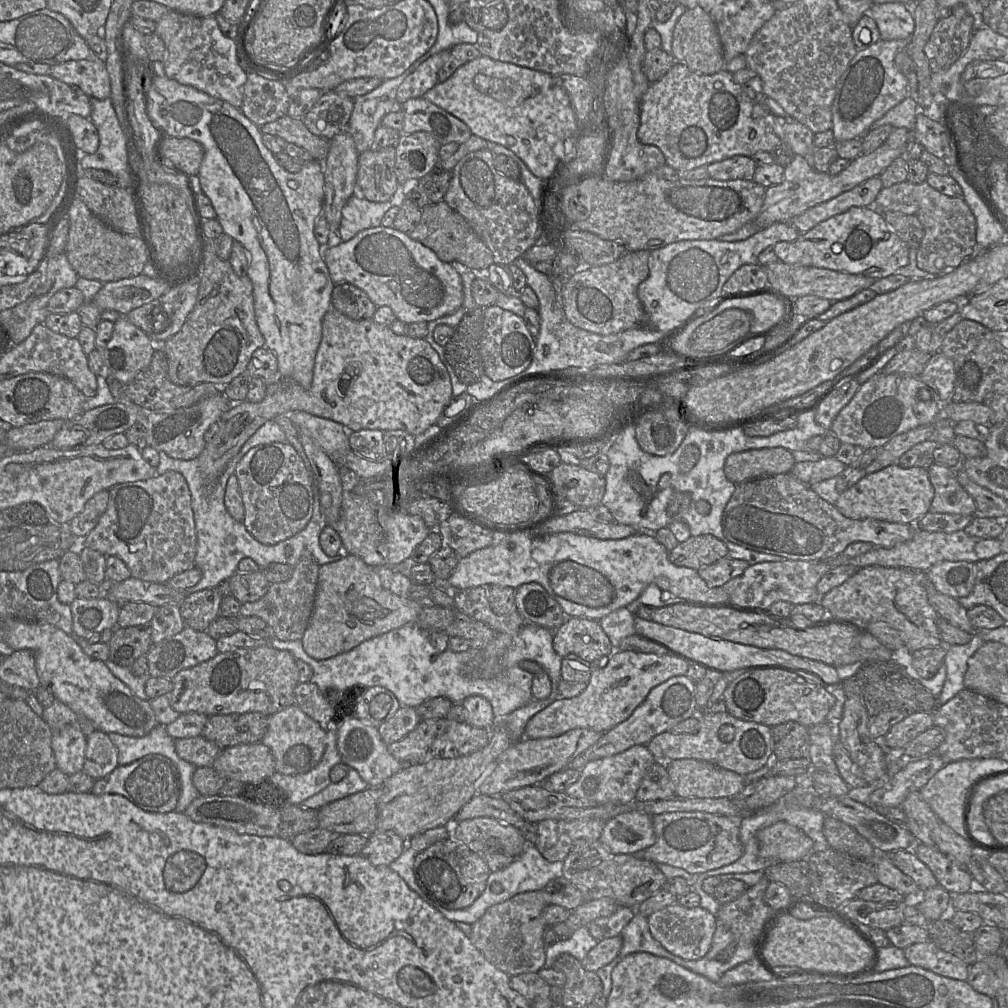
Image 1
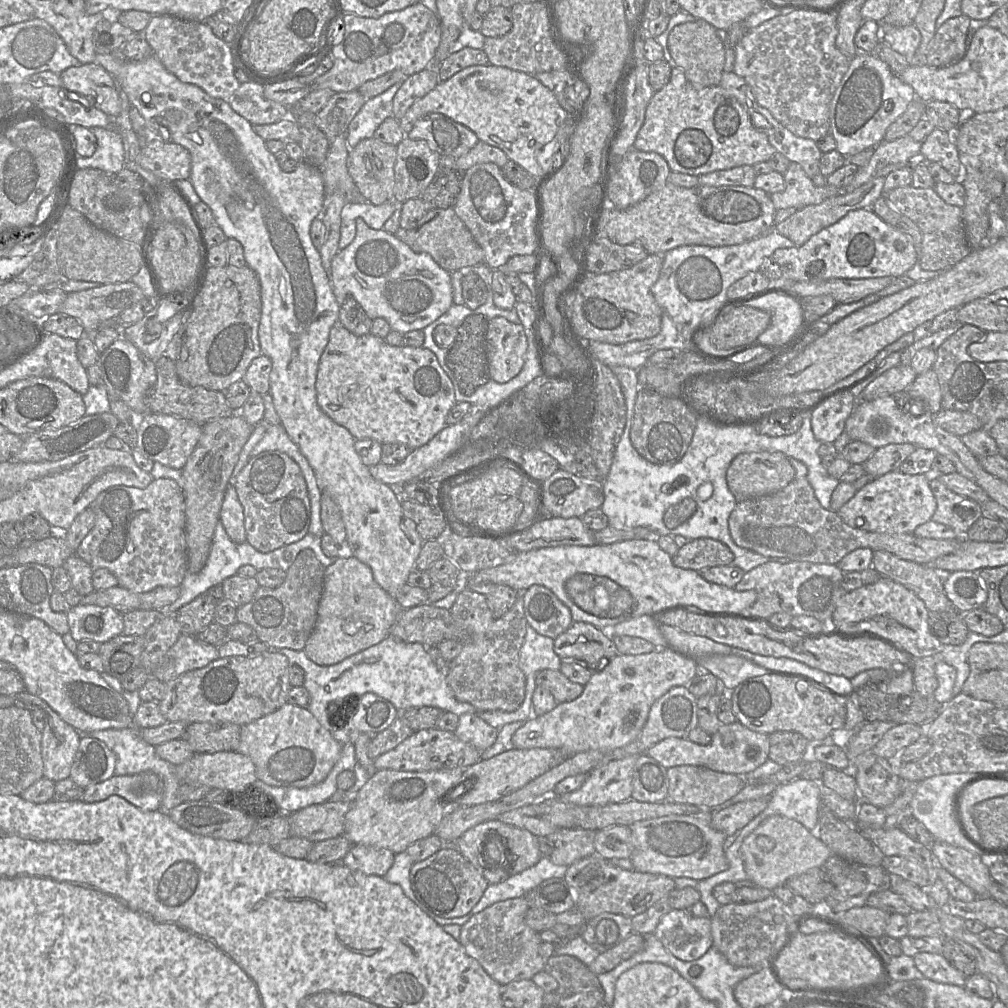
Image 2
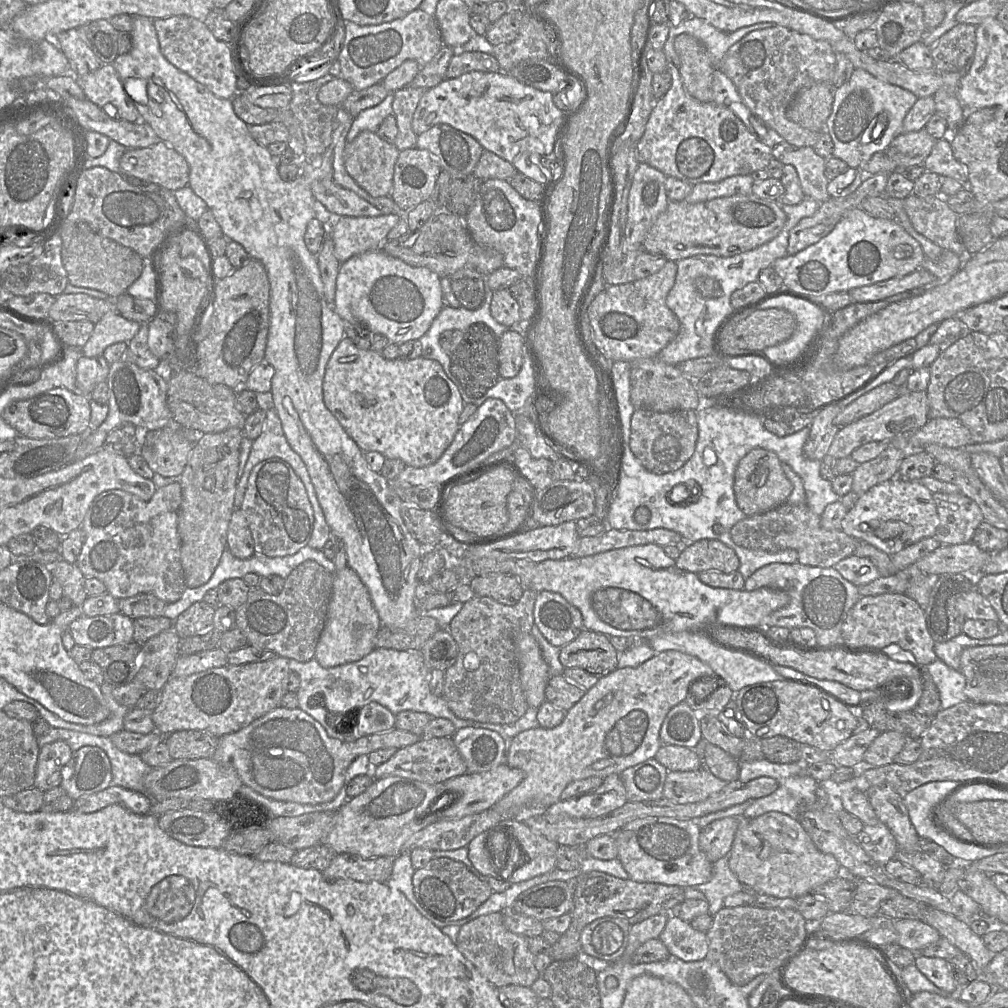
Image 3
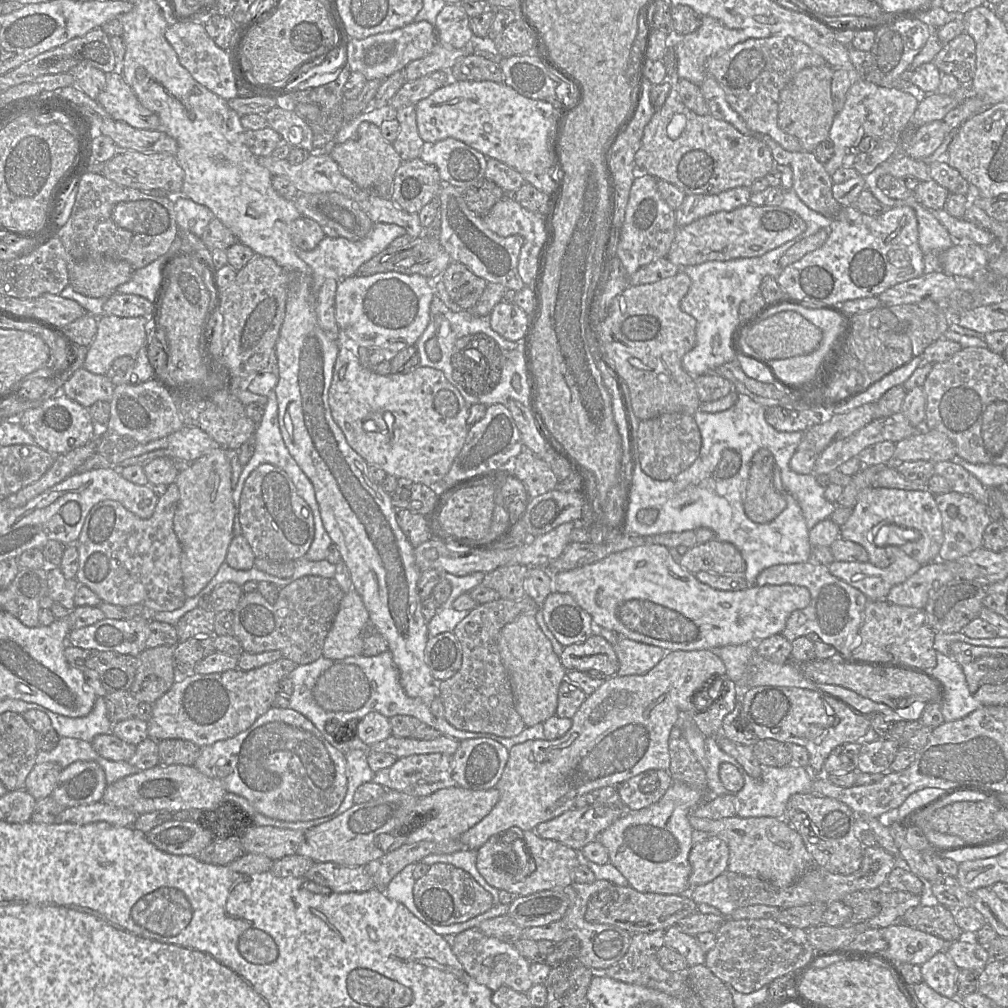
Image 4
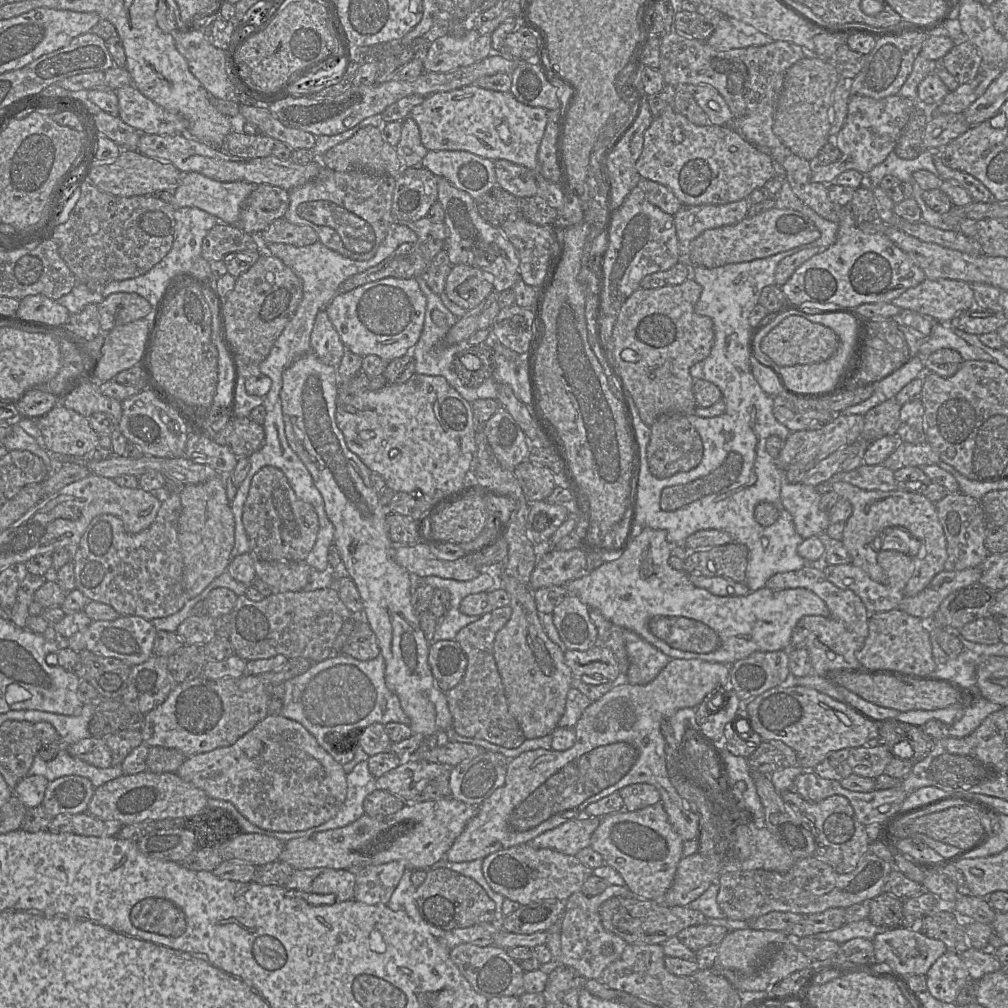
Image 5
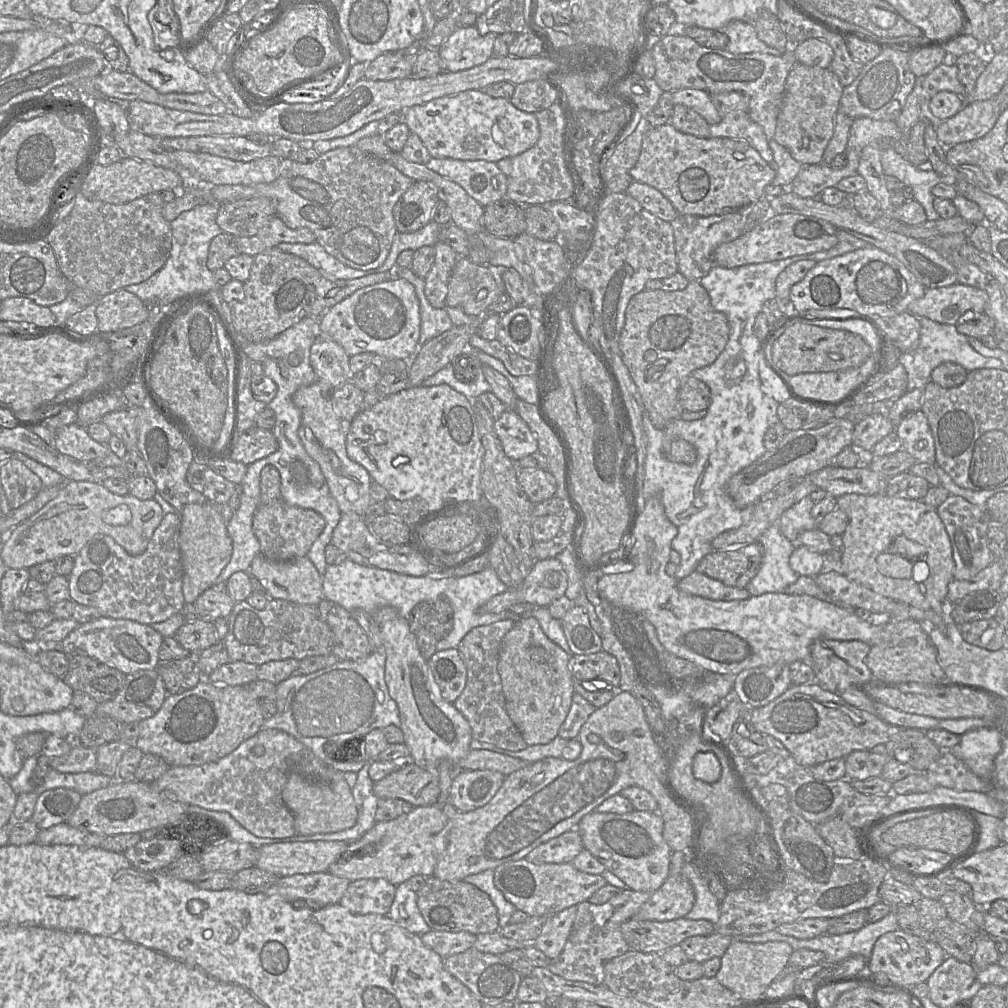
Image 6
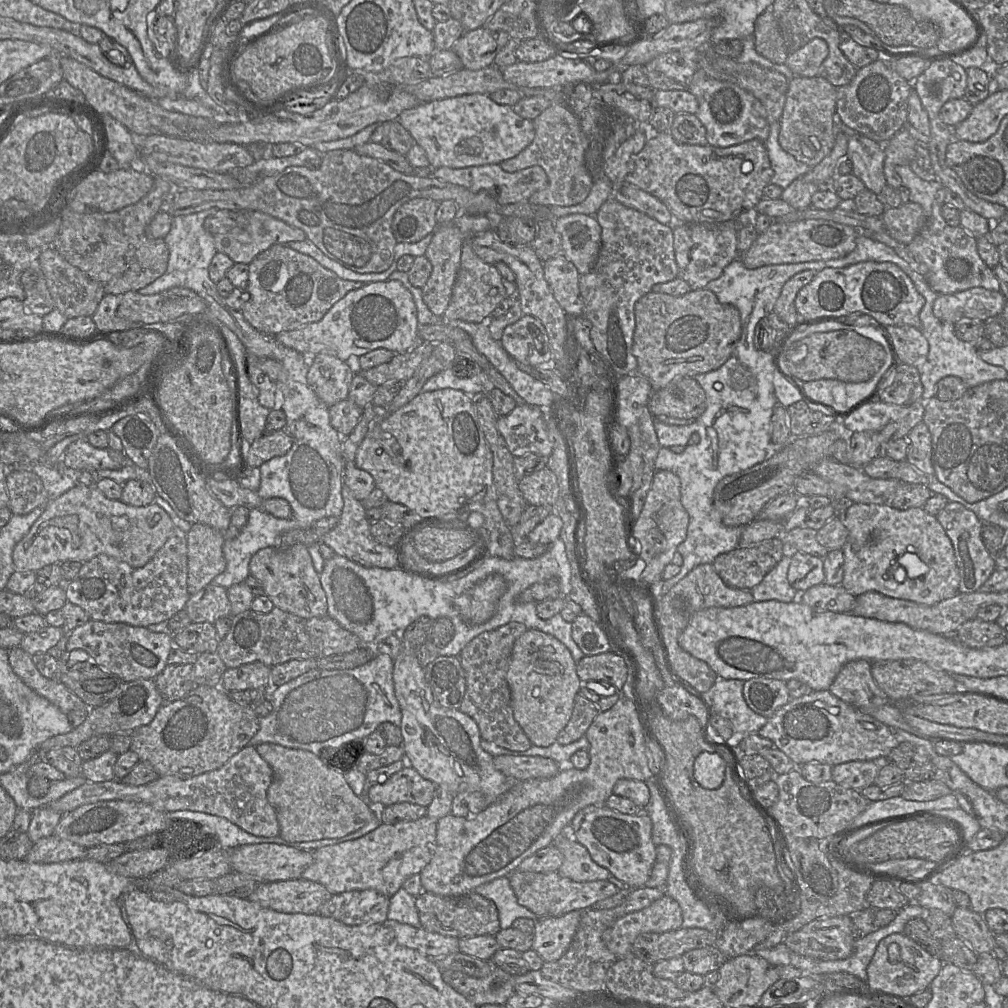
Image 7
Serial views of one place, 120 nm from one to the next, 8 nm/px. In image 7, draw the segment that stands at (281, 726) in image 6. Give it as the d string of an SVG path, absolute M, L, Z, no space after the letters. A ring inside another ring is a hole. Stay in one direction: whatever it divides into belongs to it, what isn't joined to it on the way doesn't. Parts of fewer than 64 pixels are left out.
M378 653L372 660L353 669L313 669L289 682L270 690L272 711L265 717L259 717L259 729L250 741L256 747L262 743L278 744L288 748L302 749L312 752L321 760L328 760L321 756L325 748L335 749L331 764L339 762L338 754L353 749L355 743L364 740L373 733L377 727L390 722L396 726L401 724L401 709L395 696L393 682L393 660L387 654Z

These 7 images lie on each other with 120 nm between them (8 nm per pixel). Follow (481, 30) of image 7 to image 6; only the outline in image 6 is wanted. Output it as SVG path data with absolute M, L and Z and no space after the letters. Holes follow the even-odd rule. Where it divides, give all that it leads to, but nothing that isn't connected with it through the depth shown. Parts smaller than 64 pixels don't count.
M475 26L457 28L439 47L442 70L458 72L485 63L493 56L497 34L482 36Z

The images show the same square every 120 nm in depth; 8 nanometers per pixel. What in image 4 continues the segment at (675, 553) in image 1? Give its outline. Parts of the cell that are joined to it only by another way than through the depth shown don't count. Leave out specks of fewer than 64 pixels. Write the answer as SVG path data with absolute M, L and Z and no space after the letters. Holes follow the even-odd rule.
M717 538L689 548L679 564L693 574L707 571L717 575L744 576L746 569L739 549Z

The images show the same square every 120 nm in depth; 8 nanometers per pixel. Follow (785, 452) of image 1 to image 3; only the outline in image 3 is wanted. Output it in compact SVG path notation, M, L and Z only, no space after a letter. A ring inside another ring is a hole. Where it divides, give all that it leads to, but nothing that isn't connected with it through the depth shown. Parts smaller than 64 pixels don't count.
M754 448L738 463L733 490L735 500L746 516L762 514L785 503L792 492L792 483L782 469L778 456L764 448Z

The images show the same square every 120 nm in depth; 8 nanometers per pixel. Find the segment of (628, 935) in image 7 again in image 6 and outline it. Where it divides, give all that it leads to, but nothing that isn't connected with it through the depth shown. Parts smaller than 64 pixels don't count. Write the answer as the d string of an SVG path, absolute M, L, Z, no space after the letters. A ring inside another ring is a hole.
M681 874L669 876L631 919L670 921L684 918L691 911L694 903L695 893L689 881Z

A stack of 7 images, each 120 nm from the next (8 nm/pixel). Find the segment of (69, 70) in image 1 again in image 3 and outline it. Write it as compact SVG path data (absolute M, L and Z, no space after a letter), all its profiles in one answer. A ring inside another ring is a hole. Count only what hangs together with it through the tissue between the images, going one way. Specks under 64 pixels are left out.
M112 64L101 65L96 71L77 77L76 81L86 98L103 109L110 118L143 122Z

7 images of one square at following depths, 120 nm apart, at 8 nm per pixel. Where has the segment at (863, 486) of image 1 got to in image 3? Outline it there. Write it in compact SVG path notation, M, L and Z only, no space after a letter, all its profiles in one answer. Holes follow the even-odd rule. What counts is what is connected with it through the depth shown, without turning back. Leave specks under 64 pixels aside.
M897 476L860 495L842 520L841 530L847 535L893 556L922 539L934 537L938 525L939 515L932 492L921 484ZM887 521L898 522L901 533L895 538L883 540L875 534L875 529Z

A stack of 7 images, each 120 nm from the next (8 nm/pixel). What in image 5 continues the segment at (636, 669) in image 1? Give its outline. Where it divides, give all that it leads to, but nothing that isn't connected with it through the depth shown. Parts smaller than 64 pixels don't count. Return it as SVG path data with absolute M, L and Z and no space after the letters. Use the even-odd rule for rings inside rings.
M671 659L668 664L664 667L664 669L658 674L658 676L648 684L645 685L637 685L630 684L626 680L621 679L619 682L614 683L614 687L604 694L600 699L596 701L592 701L590 705L584 710L581 717L577 721L574 730L575 730L575 743L574 745L565 751L556 751L553 749L543 749L539 748L536 750L530 750L527 752L523 752L519 756L509 760L508 768L506 771L505 781L502 786L497 788L489 797L487 797L479 806L477 813L471 818L471 820L467 823L464 830L460 833L460 835L455 839L449 850L445 854L445 859L449 862L470 862L476 859L484 859L486 856L503 849L508 849L510 847L527 844L532 839L537 837L538 835L554 829L566 821L576 818L578 816L583 815L583 811L585 808L596 802L603 797L606 797L614 792L618 792L621 788L637 783L647 783L654 786L660 793L661 800L665 812L667 813L669 823L671 824L673 830L681 837L683 841L697 839L699 835L699 819L696 814L694 814L688 806L685 804L684 800L678 795L677 791L671 784L671 781L668 776L668 772L666 769L666 741L661 732L661 724L663 721L669 719L673 716L678 710L683 708L696 708L704 698L712 693L711 697L712 702L715 700L717 696L722 696L719 693L729 687L730 680L730 671L729 666L717 663L717 662L708 662L699 659Z

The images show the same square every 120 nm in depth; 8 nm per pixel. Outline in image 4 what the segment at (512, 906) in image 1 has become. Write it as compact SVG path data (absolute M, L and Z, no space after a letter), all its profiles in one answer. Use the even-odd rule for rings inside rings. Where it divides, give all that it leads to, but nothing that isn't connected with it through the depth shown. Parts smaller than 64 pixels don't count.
M477 927L469 928L455 936L452 951L464 970L479 984L495 992L502 986L526 993L533 986L530 965L511 943L483 934Z

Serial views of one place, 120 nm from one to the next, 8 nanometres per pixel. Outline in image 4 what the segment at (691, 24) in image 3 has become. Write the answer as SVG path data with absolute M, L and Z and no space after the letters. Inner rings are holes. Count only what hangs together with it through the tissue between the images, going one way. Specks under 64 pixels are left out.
M702 16L701 26L696 31L686 35L675 34L671 38L671 43L677 57L679 78L686 79L696 85L701 85L708 77L706 62L710 57L715 56L717 53L723 53L747 39L765 38L771 35L771 32L764 28L730 29L710 16Z

